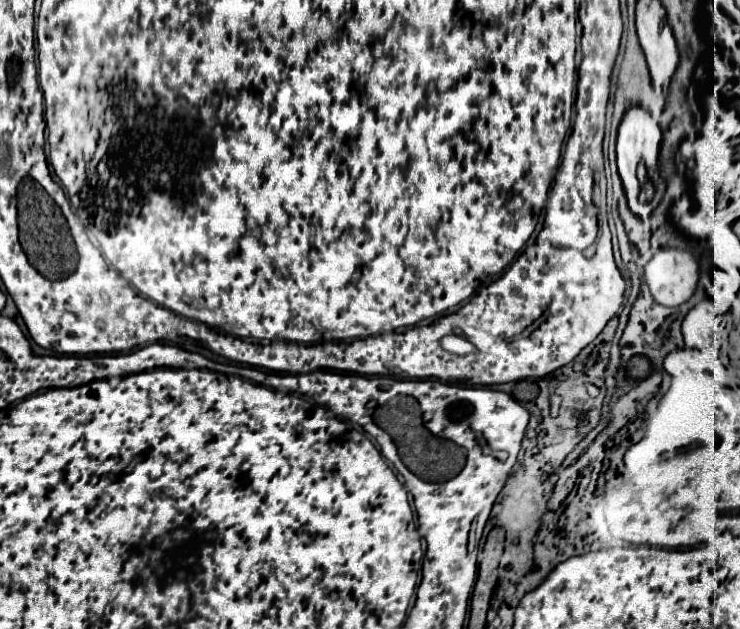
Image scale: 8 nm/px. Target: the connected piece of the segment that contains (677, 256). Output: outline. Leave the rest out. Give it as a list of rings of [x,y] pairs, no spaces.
[[[661,250],[645,266],[645,282],[661,306],[687,302],[697,286],[699,266],[687,250]]]

